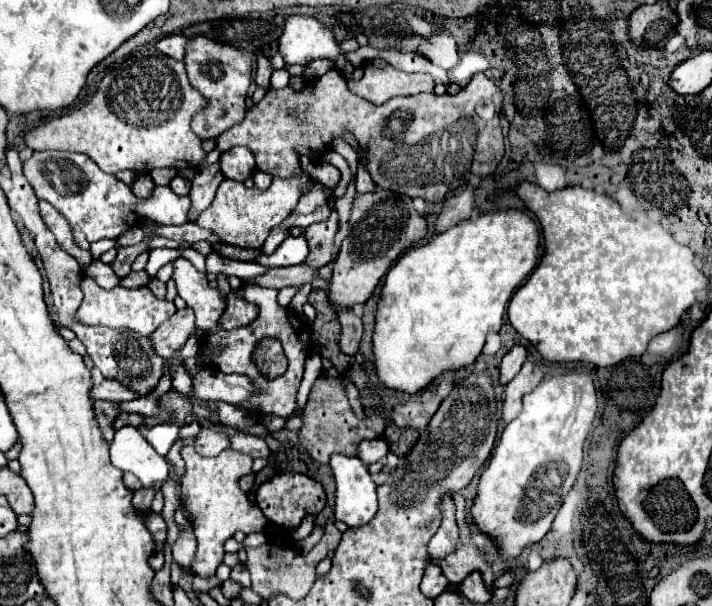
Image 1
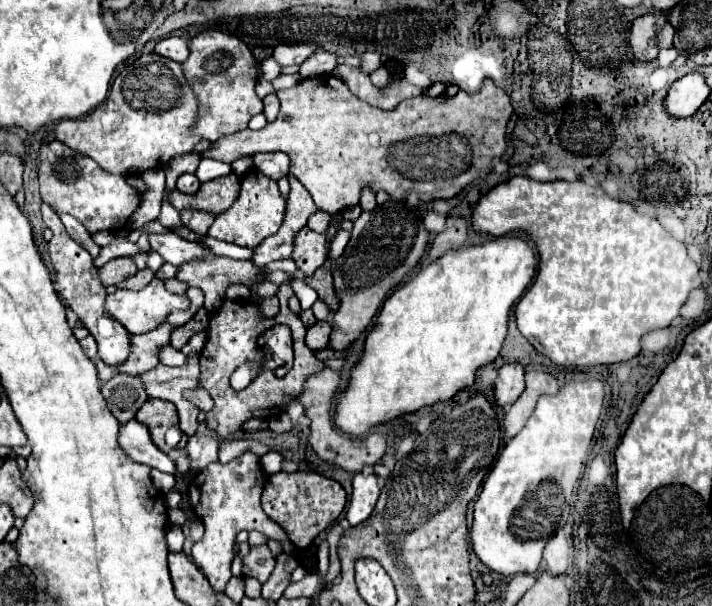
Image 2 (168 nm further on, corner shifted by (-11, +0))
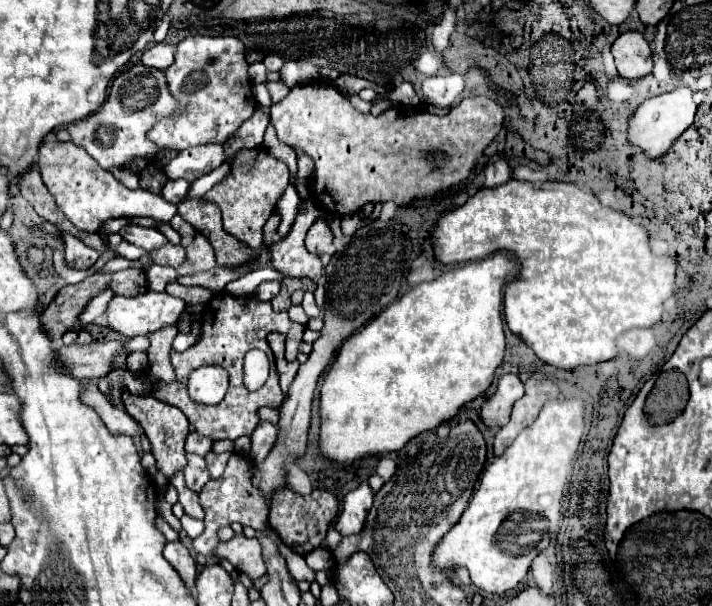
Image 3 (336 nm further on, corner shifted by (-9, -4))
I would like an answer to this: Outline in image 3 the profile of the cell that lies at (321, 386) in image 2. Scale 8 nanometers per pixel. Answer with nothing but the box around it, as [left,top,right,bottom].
[280,362,298,394]

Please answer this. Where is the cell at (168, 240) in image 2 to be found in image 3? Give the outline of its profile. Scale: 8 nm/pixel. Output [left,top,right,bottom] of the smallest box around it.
[120,224,168,252]

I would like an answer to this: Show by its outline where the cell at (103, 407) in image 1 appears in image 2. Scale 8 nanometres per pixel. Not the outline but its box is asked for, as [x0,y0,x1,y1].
[102,374,148,422]

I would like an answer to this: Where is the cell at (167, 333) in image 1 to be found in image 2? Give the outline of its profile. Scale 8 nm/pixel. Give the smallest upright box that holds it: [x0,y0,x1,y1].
[116,322,174,374]

